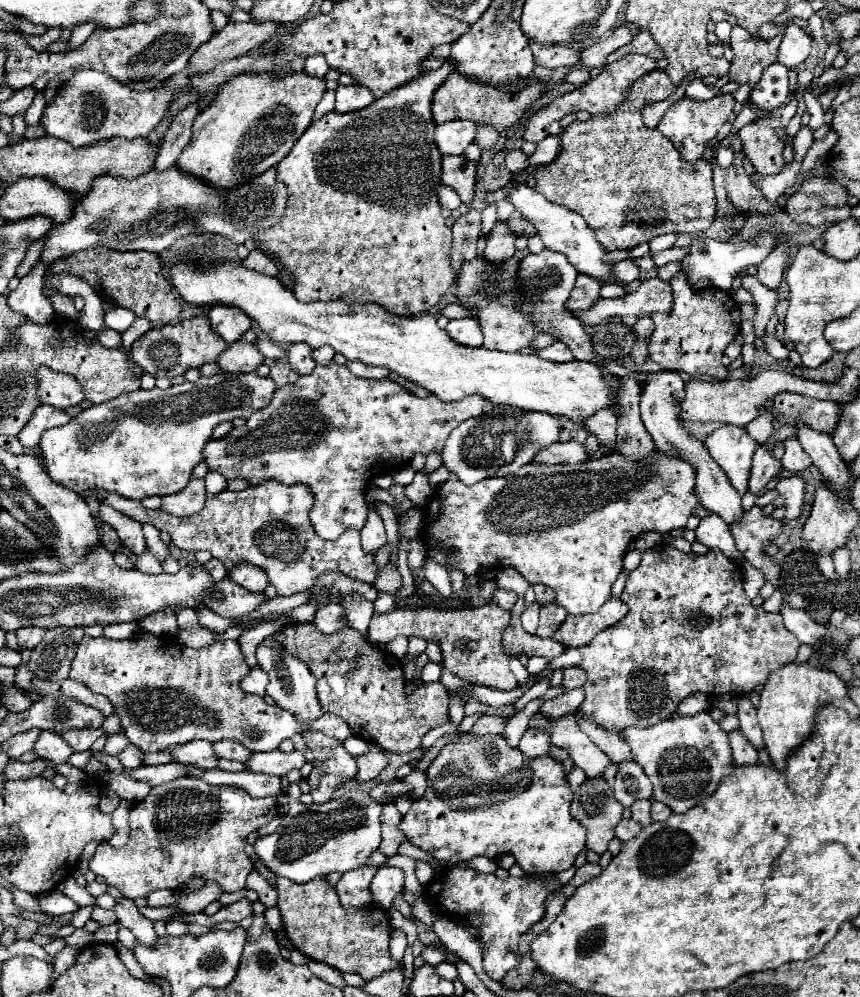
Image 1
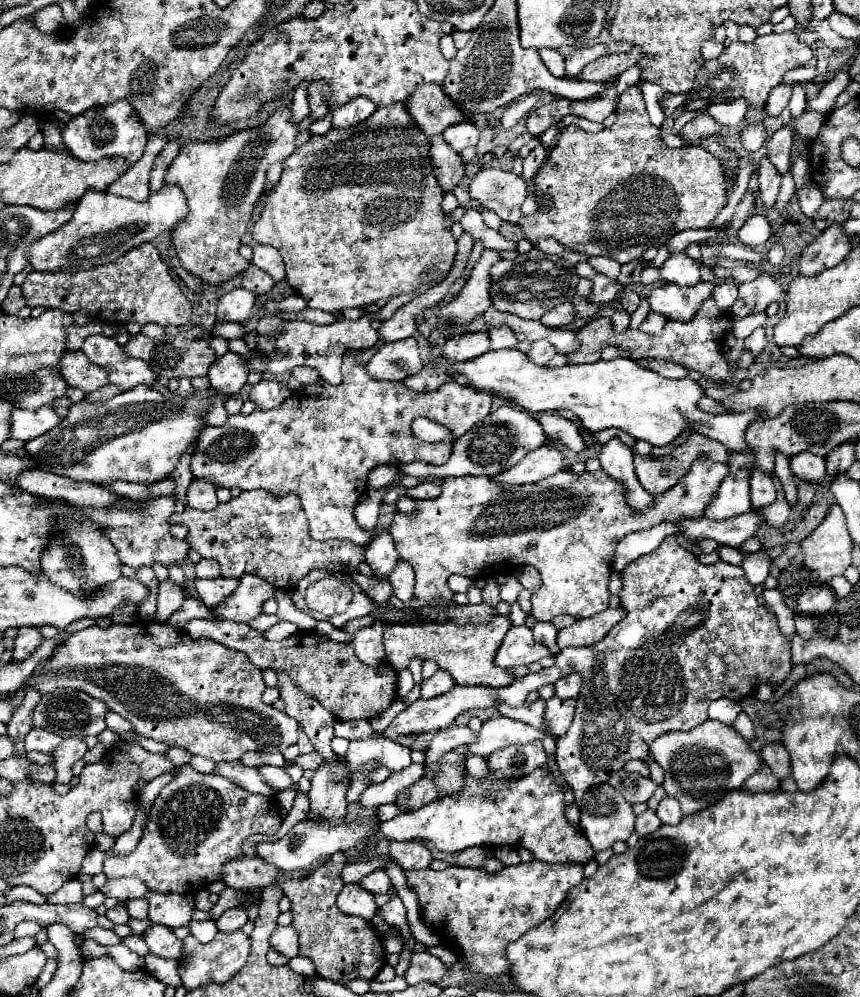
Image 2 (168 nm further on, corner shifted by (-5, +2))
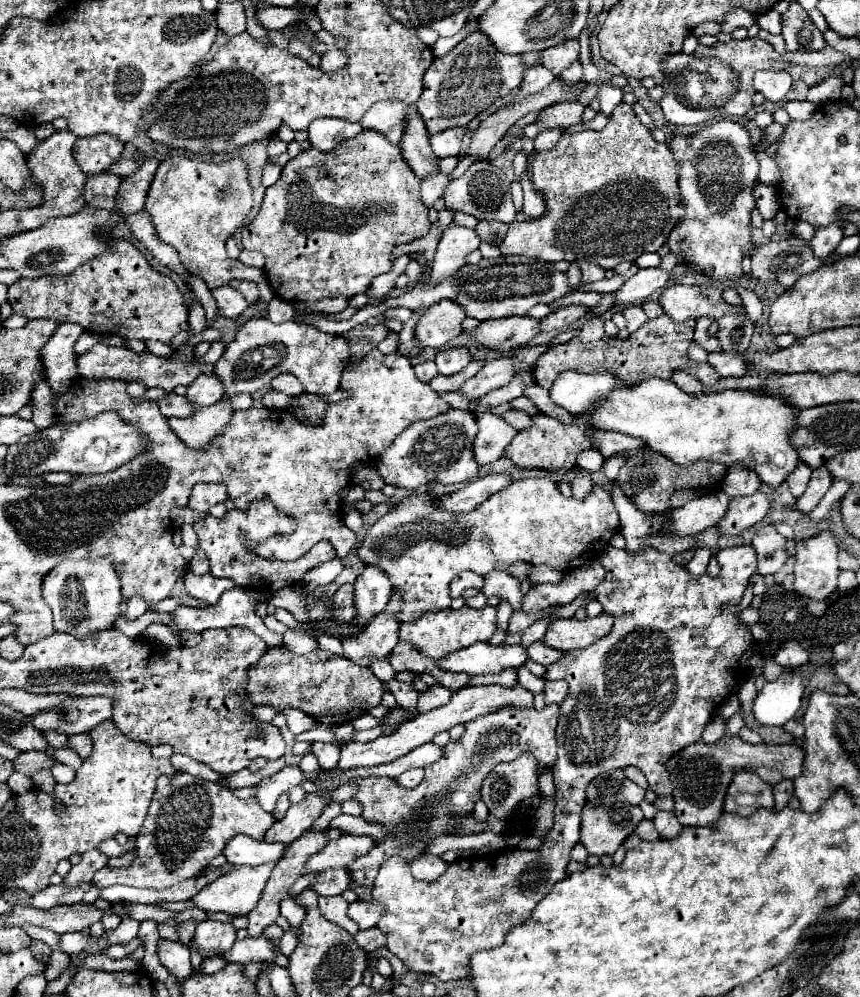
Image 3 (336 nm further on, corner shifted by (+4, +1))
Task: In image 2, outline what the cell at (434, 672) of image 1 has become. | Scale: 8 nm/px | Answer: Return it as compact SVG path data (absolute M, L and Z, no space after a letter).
M437 670L435 676L423 680L423 684L421 684L421 698L435 698L435 696L441 696L441 694L449 692L451 688L453 688L451 676L447 676L447 672Z

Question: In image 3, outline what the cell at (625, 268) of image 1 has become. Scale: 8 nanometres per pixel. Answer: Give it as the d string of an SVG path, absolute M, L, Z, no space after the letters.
M571 305L561 308L542 319L542 331L552 331L552 329L568 327L568 325L576 323L578 319L582 319L586 313L588 313L588 309L583 305Z

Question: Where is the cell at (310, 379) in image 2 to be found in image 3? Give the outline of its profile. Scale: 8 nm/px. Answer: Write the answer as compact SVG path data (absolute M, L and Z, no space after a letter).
M280 373L278 377L272 379L272 389L276 391L282 391L286 395L292 395L292 397L298 397L298 393L304 391L302 383L298 381L298 377L290 375L290 373Z

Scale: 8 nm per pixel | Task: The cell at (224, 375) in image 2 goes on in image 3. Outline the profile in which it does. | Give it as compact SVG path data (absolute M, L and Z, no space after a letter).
M208 373L208 375L200 375L198 379L192 381L192 385L188 387L186 397L190 397L190 401L194 405L206 407L206 405L214 405L222 399L224 395L224 387L222 381L218 381L220 377L216 377L216 373Z

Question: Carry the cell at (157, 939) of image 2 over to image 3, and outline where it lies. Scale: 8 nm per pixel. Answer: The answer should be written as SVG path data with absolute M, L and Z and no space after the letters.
M160 939L158 945L158 957L160 963L178 979L184 981L186 977L192 975L192 965L190 965L190 951L186 945L170 939Z

